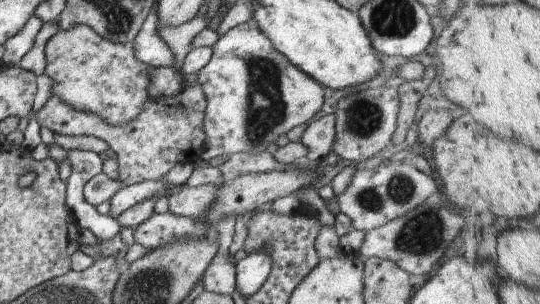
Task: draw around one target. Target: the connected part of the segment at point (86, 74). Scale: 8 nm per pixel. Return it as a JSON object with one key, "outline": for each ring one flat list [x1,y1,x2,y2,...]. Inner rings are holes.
{"outline":[[88,25,60,29,46,43,45,74,54,81,52,96,60,97,72,109,94,113,110,125,126,125,140,115,148,101,148,73,154,69,136,59,133,43,112,43,100,39]]}

